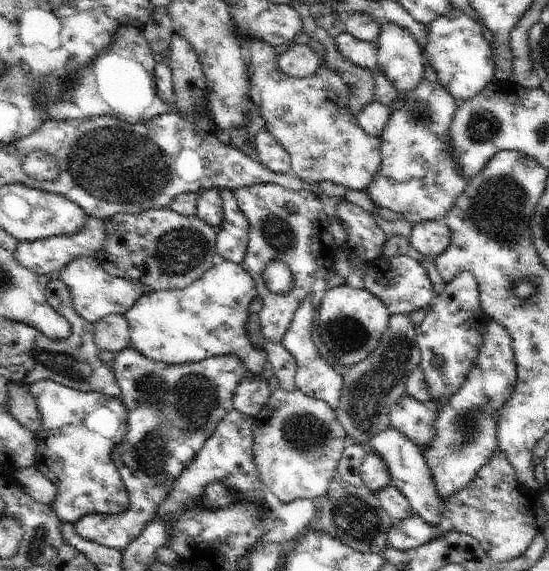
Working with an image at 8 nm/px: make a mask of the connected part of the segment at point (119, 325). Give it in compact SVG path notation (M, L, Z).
M112 314L96 323L95 344L97 348L121 352L130 341L129 321L122 314Z

